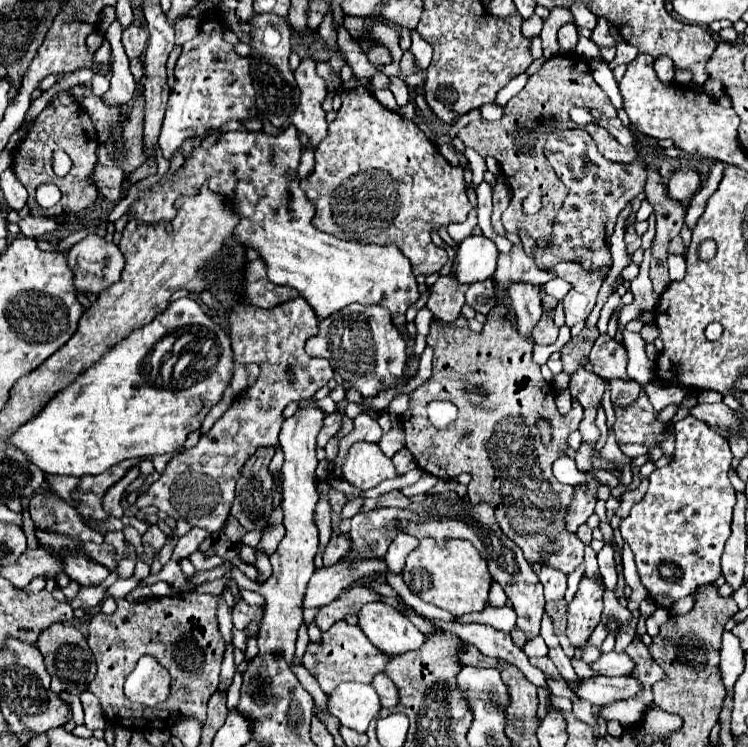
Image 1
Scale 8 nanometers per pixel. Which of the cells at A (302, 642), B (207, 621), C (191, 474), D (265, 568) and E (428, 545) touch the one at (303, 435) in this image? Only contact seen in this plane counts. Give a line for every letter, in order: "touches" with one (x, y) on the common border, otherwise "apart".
A: touches (296, 639)
B: touches (204, 593)
C: touches (280, 432)
D: touches (271, 573)
E: apart

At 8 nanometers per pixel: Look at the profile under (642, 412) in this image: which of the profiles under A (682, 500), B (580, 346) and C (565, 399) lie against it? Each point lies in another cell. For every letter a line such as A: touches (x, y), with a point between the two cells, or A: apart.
A: touches (675, 441)
B: apart
C: apart

